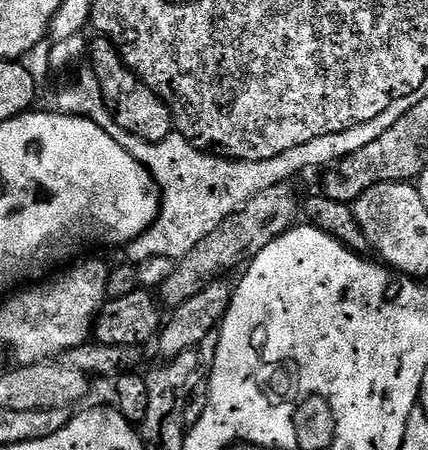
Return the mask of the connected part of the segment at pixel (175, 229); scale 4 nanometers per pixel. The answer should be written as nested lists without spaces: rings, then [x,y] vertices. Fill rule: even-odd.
[[[88,66],[78,71],[76,79],[66,83],[64,90],[57,92],[55,109],[59,113],[75,114],[77,118],[88,118],[98,124],[98,128],[102,128],[106,136],[126,148],[126,152],[130,152],[134,160],[141,162],[152,173],[152,181],[160,187],[159,216],[146,233],[139,234],[127,243],[126,258],[132,264],[139,264],[151,258],[183,258],[207,234],[217,230],[231,214],[240,210],[254,196],[266,192],[266,188],[291,183],[295,174],[312,170],[315,166],[331,167],[347,154],[358,152],[356,146],[364,142],[364,130],[354,127],[352,130],[343,130],[340,134],[327,134],[306,144],[298,144],[265,162],[229,160],[211,152],[197,150],[181,134],[175,132],[161,142],[147,142],[118,128],[104,104],[96,74]]]

